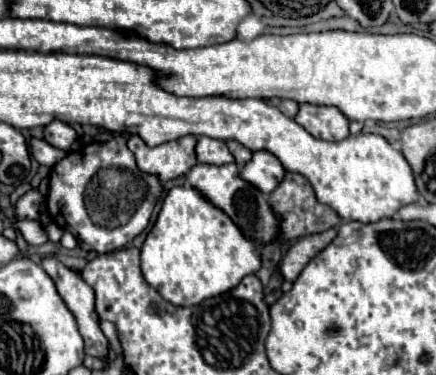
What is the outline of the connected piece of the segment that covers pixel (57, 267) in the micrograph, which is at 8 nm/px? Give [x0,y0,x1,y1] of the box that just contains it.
[44,259,108,357]

